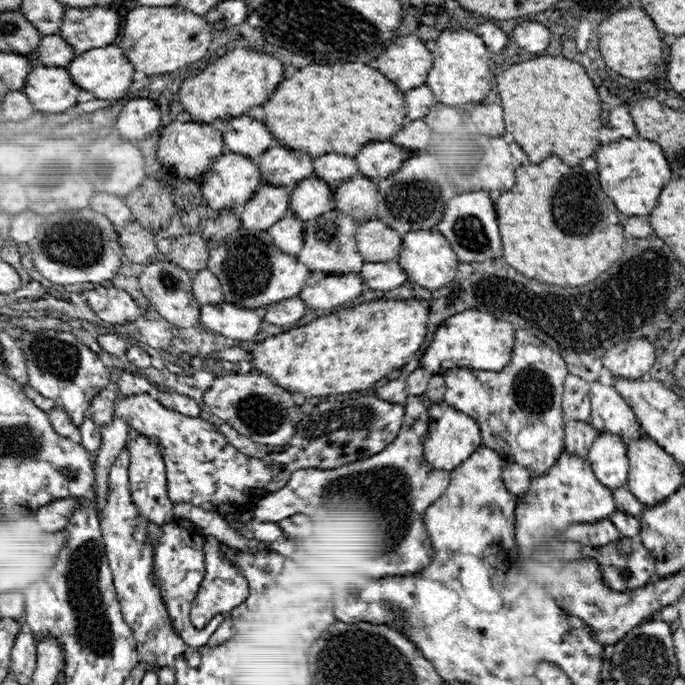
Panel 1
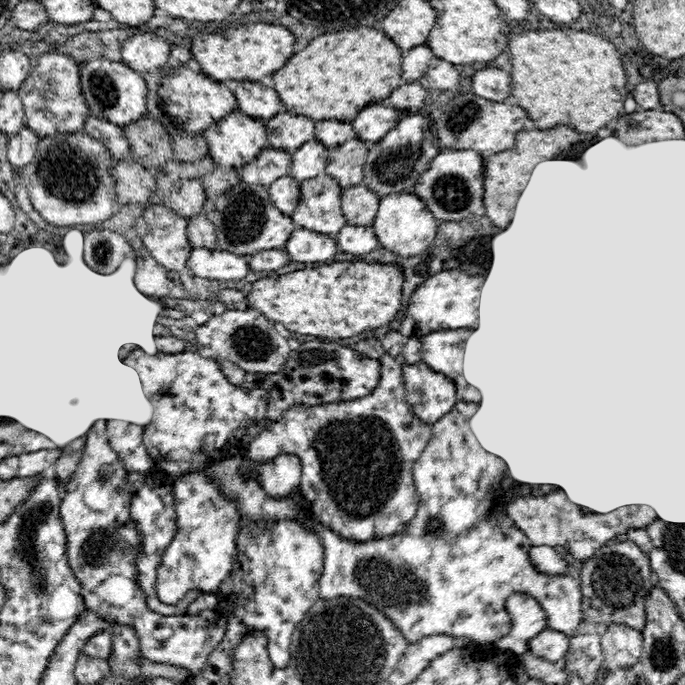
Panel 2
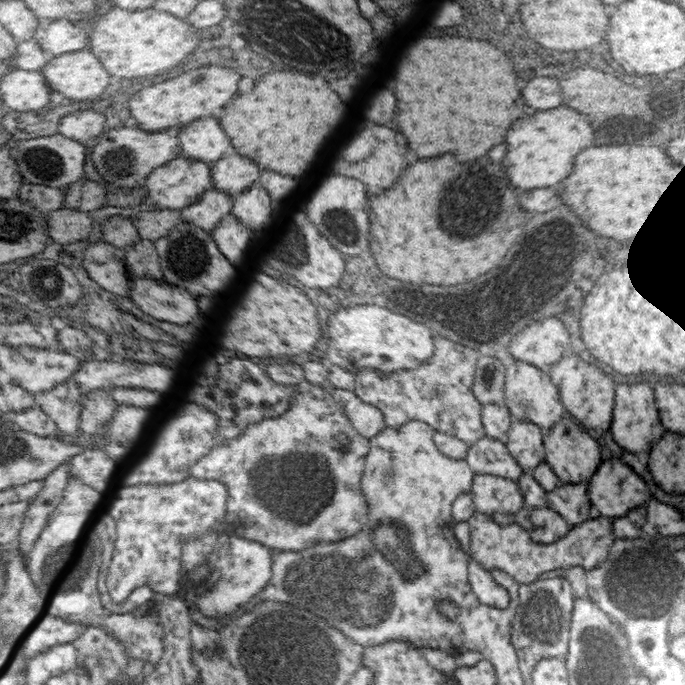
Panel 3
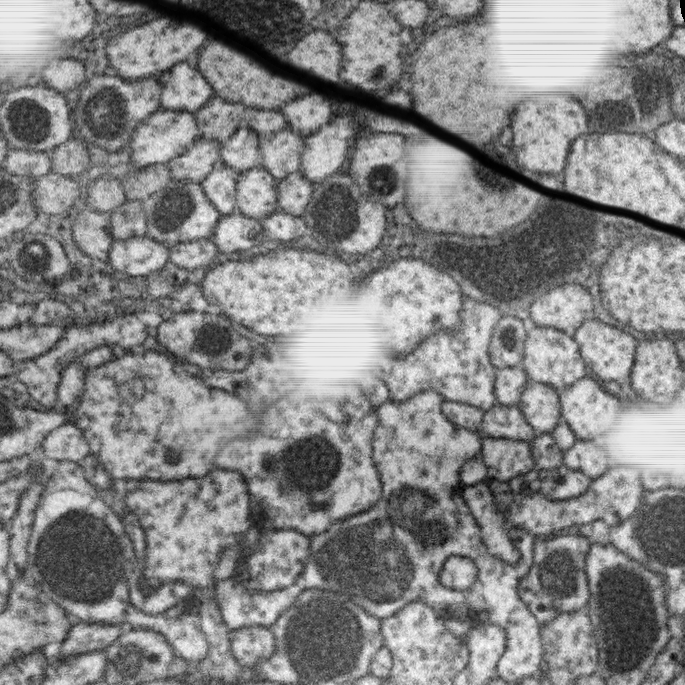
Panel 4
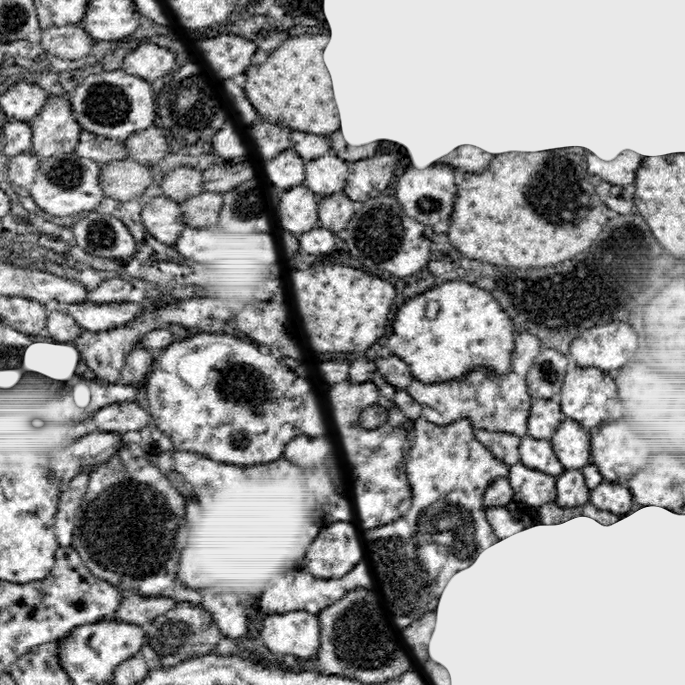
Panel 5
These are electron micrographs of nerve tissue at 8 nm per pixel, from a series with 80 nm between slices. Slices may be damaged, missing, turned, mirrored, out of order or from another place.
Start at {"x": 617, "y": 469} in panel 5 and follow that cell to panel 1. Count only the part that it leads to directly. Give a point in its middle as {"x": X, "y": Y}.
{"x": 652, "y": 474}

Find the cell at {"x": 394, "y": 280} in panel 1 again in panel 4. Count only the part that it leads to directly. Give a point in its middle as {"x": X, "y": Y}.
{"x": 280, "y": 227}

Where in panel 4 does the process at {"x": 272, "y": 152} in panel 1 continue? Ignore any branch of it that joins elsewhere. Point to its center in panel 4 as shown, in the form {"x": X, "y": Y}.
{"x": 217, "y": 120}

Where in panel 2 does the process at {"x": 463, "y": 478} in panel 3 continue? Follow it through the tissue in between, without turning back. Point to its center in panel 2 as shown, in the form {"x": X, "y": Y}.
{"x": 454, "y": 566}

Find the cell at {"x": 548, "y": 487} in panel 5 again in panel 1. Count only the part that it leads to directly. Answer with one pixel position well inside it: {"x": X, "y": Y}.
{"x": 596, "y": 535}

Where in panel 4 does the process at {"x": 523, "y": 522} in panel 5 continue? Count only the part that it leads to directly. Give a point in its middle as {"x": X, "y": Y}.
{"x": 495, "y": 528}

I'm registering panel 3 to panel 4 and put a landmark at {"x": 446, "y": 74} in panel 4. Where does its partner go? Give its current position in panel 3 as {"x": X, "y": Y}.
{"x": 430, "y": 87}

